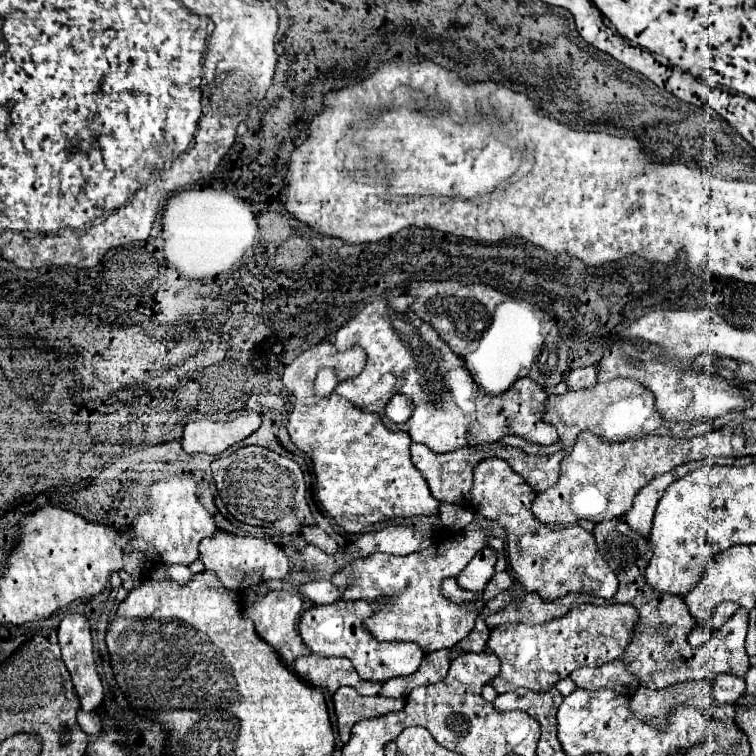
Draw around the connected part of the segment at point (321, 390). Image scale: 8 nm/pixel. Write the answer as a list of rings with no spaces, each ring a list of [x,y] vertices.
[[[320,370],[318,376],[316,376],[316,392],[320,396],[328,396],[334,392],[338,380],[336,380],[336,374],[332,370]]]

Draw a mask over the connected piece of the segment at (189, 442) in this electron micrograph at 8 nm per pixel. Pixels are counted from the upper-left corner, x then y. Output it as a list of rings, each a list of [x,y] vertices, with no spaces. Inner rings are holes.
[[[238,412],[232,420],[196,420],[184,426],[182,448],[184,452],[220,454],[234,442],[250,436],[260,428],[262,420],[258,412]]]

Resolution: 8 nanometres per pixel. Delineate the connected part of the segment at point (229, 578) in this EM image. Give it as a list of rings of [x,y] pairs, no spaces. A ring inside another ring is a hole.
[[[218,530],[218,536],[206,538],[200,542],[200,560],[206,570],[216,572],[222,588],[230,592],[242,592],[244,588],[250,588],[252,584],[258,584],[264,580],[282,580],[290,572],[288,556],[272,540],[250,538],[250,536],[242,538],[222,530]],[[250,572],[258,572],[260,576],[248,576]]]

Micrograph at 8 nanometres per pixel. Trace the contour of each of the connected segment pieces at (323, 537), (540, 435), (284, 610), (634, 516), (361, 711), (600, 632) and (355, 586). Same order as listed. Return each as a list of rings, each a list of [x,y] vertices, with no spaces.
[[[302,526],[302,534],[304,534],[304,538],[306,538],[306,542],[308,544],[314,544],[314,546],[318,546],[320,550],[324,550],[326,554],[334,554],[334,552],[338,552],[338,544],[320,528],[320,526]]]
[[[410,294],[374,300],[336,332],[334,346],[339,352],[360,344],[368,354],[364,370],[354,380],[346,380],[336,388],[340,396],[348,398],[358,408],[368,408],[378,414],[384,414],[384,406],[394,394],[410,396],[414,412],[408,422],[394,424],[388,418],[382,418],[382,422],[388,430],[408,432],[412,442],[420,442],[436,454],[496,442],[506,434],[522,436],[542,446],[556,442],[556,430],[542,422],[546,410],[544,402],[548,398],[544,388],[532,378],[520,378],[500,396],[480,392],[462,358],[450,350],[438,336],[438,330],[430,328],[430,324],[414,314],[410,308],[412,302],[414,298]]]
[[[276,590],[276,592],[270,592],[266,598],[262,598],[258,604],[244,608],[244,612],[242,612],[246,618],[250,618],[254,622],[256,634],[276,650],[276,654],[282,658],[282,662],[286,666],[290,666],[296,660],[296,656],[310,654],[310,650],[306,648],[306,644],[300,638],[300,634],[296,632],[296,620],[302,610],[302,598],[298,594],[300,592],[296,592],[296,590]]]
[[[688,462],[688,464],[682,464],[662,476],[656,476],[652,482],[648,482],[634,498],[634,506],[628,510],[628,514],[624,516],[624,522],[640,532],[640,536],[648,536],[650,534],[650,528],[652,528],[652,518],[654,518],[654,510],[656,510],[656,504],[658,500],[662,498],[664,490],[668,488],[668,484],[672,484],[674,480],[678,480],[680,476],[696,470],[698,464],[696,462]]]
[[[342,686],[334,694],[334,708],[338,716],[338,738],[346,742],[350,738],[352,726],[362,718],[376,718],[388,712],[398,712],[404,708],[404,698],[384,698],[384,696],[362,696],[350,686]]]
[[[580,604],[574,606],[568,616],[554,618],[546,624],[500,624],[492,628],[488,648],[500,658],[502,670],[490,684],[498,694],[516,688],[546,692],[580,666],[602,666],[620,658],[630,644],[636,620],[638,612],[628,604]]]
[[[472,528],[456,532],[452,538],[434,544],[426,550],[414,552],[410,556],[390,556],[372,554],[362,560],[352,560],[348,566],[340,568],[332,580],[336,588],[342,588],[344,600],[380,600],[382,606],[370,618],[364,620],[366,630],[384,642],[416,642],[424,652],[452,648],[456,642],[468,636],[474,628],[474,620],[484,602],[492,600],[496,594],[512,586],[512,576],[506,572],[496,572],[486,584],[484,594],[478,600],[466,604],[454,604],[442,594],[442,582],[446,578],[458,576],[462,568],[474,558],[476,552],[488,546],[492,534],[484,528]]]

